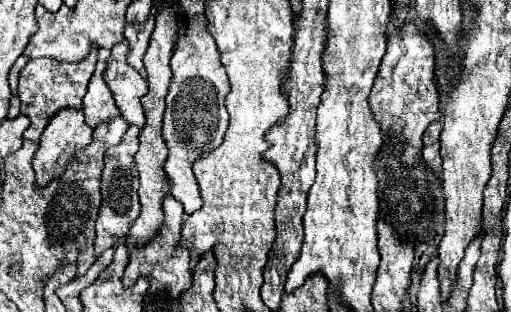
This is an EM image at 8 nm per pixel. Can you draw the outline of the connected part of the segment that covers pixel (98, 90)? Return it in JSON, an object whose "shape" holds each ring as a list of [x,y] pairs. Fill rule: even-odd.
{"shape":[[[98,60],[96,64],[96,70],[90,78],[90,84],[88,84],[88,92],[84,96],[84,114],[86,114],[86,124],[90,128],[96,128],[98,124],[102,122],[110,122],[114,116],[120,114],[112,94],[110,94],[110,88],[106,86],[102,74],[106,70],[106,62]]]}

